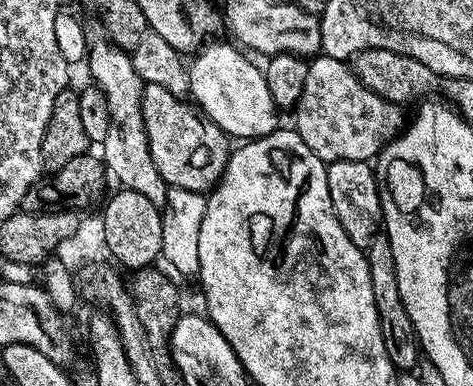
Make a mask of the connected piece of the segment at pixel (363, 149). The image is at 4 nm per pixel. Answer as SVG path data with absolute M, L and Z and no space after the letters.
M318 54L308 63L304 88L292 109L292 128L322 160L370 162L402 131L402 112L399 105L365 88L347 61Z

